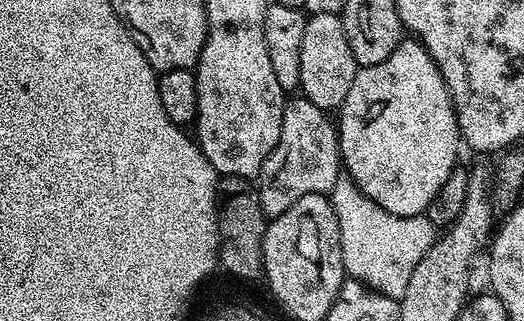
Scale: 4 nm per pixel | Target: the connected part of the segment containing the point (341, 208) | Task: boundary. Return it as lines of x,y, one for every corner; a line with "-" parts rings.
347,176
334,184
330,201
334,216
338,216
345,275
382,296
399,300
406,292
414,268
438,239
437,227
424,214
407,218
386,212
386,208
374,204

